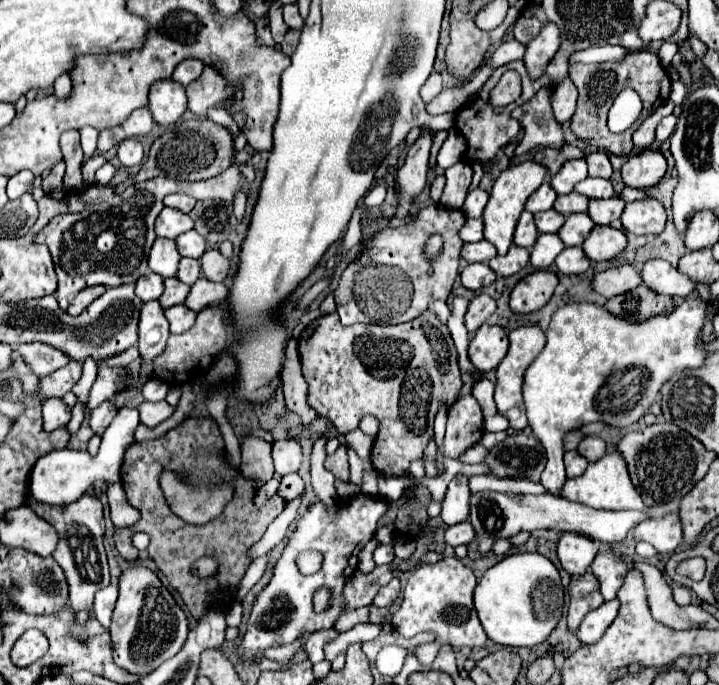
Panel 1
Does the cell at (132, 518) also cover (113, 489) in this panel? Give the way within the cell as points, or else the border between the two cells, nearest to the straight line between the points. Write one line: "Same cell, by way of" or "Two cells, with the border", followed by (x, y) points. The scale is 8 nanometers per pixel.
Same cell, by way of (115, 507)

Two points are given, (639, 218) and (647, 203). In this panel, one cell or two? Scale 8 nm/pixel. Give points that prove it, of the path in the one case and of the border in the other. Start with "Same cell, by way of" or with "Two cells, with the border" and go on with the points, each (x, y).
Same cell, by way of (644, 219)

